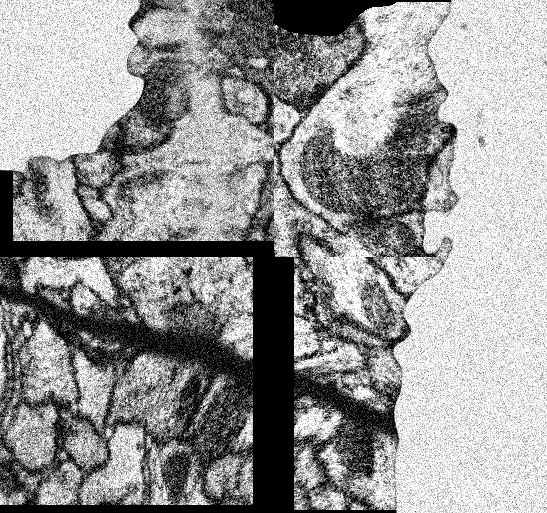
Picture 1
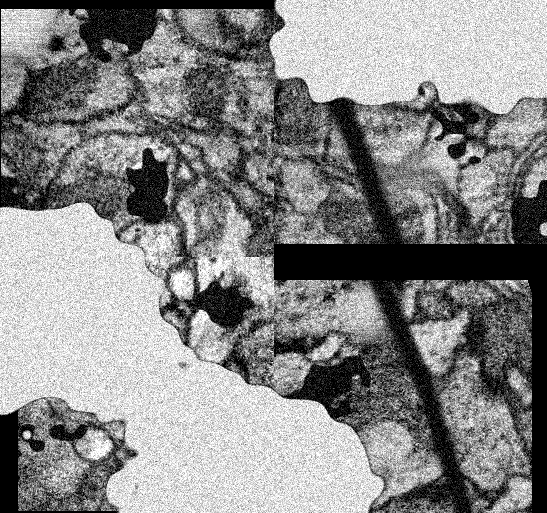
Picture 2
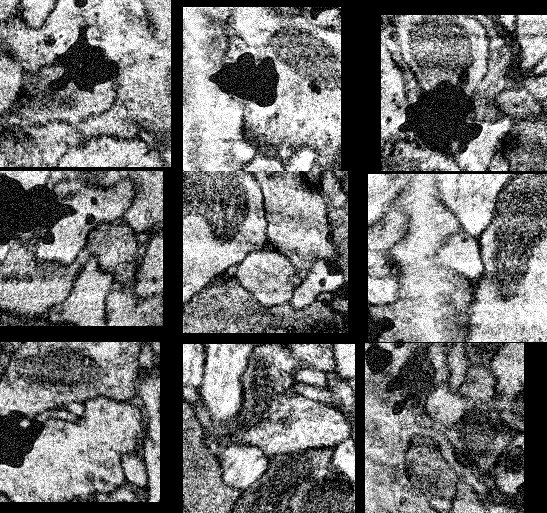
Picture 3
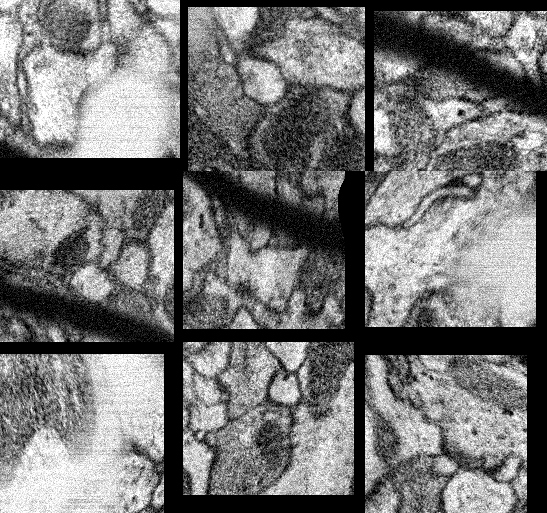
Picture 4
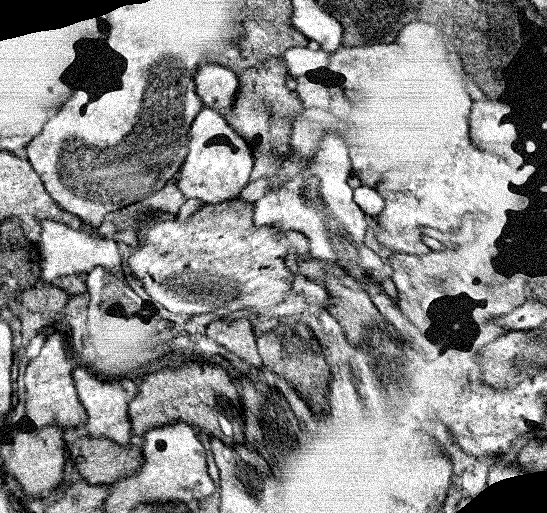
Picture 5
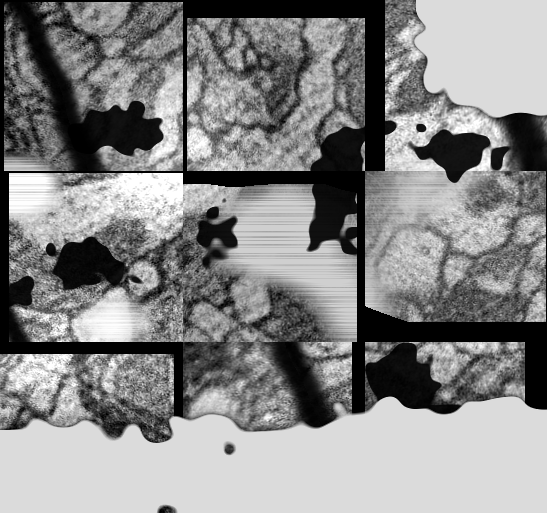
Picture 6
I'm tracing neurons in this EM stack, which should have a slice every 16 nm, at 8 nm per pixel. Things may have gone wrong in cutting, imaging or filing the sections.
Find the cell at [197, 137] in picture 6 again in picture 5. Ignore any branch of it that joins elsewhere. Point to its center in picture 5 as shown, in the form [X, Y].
[367, 199]

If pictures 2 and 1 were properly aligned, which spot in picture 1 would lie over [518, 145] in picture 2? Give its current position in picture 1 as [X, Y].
[24, 408]

